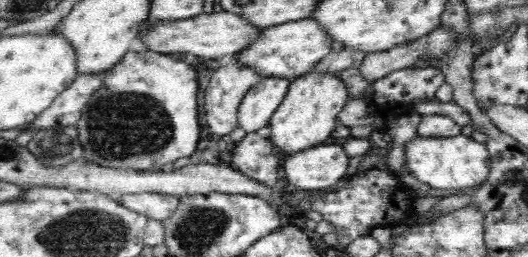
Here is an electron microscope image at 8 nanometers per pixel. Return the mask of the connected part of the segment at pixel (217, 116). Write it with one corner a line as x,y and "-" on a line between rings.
236,57
215,70
204,94
206,121
212,133
225,136
237,128
242,98
261,80
263,76
243,66

